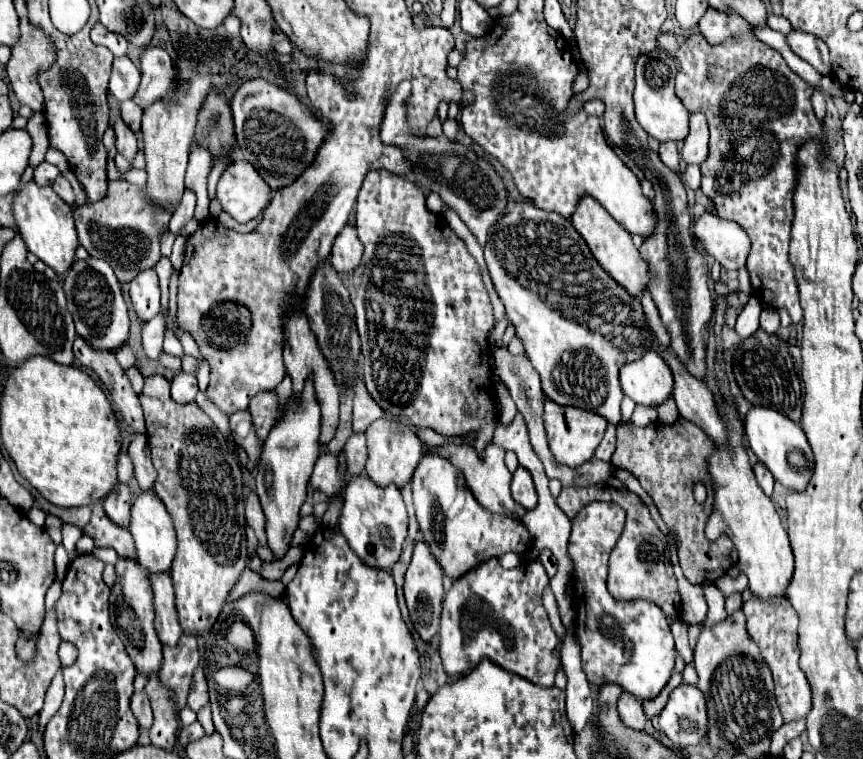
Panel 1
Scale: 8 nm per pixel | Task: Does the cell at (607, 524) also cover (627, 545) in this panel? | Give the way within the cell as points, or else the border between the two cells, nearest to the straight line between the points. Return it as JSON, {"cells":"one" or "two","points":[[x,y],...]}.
{"cells":"two","points":[[571,519],[575,518],[586,504],[595,501],[615,502],[626,512],[623,532],[610,556],[607,579]]}

